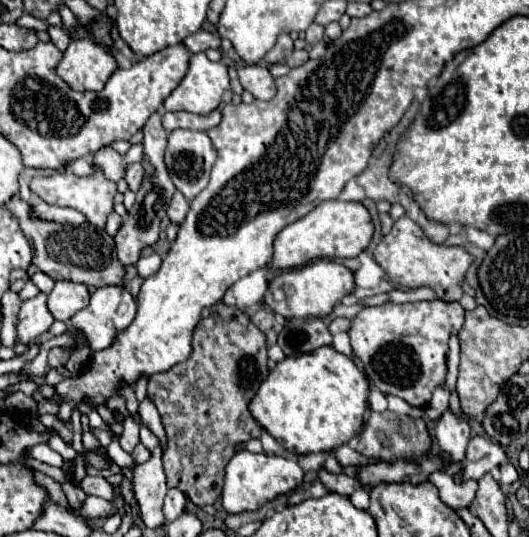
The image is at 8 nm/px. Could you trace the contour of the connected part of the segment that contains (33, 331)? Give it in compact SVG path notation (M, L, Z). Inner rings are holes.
M38 293L34 299L28 299L22 303L20 315L18 315L18 341L20 343L32 343L38 335L46 333L50 325L54 323L54 317L46 305L48 295Z

